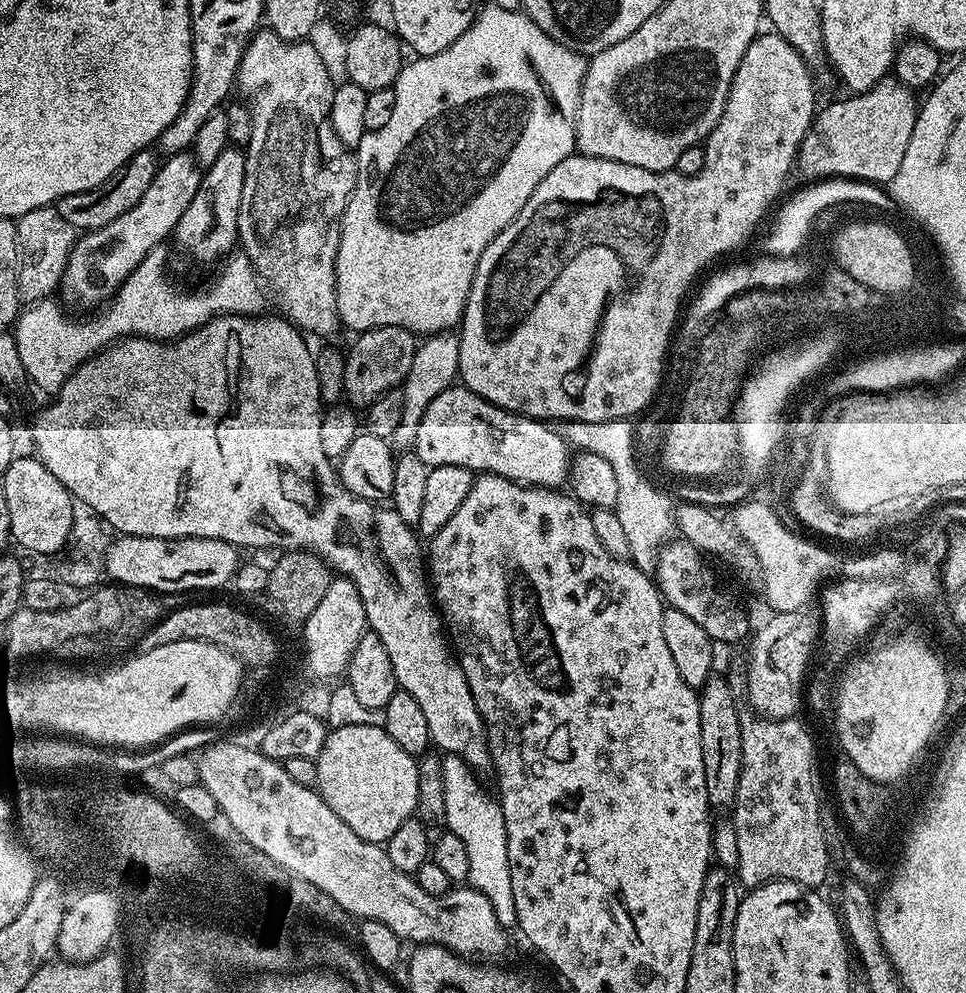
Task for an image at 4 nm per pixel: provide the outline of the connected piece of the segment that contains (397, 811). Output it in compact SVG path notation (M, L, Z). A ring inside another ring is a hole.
M384 727L332 728L315 762L318 766L316 791L324 799L326 806L330 806L330 810L334 810L334 814L338 814L338 818L342 818L342 822L346 822L346 826L350 826L350 830L358 834L358 838L371 844L387 845L390 834L394 834L394 830L398 830L402 822L415 817L418 806L417 757L406 754L406 750L402 750L402 746L398 746L398 742L394 742L394 738L386 734Z

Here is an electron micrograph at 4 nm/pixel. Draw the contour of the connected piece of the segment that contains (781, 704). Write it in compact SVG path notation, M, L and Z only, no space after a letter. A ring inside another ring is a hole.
M812 610L772 612L769 620L757 632L755 629L747 641L746 697L752 703L749 704L751 711L767 719L793 719L800 708L800 699L805 699L808 663L822 640L821 617L808 611Z

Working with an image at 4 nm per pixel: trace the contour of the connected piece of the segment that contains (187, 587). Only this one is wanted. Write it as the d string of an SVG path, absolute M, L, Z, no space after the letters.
M123 534L117 535L115 537L117 540L107 545L106 551L103 553L103 571L111 578L117 585L128 585L130 587L142 587L152 589L154 592L158 593L168 593L168 592L187 592L189 594L195 593L197 588L206 588L209 590L216 590L220 588L223 584L231 585L233 583L236 570L240 567L242 563L241 553L238 551L236 545L227 544L222 542L218 538L178 538L177 540L167 540L166 538L150 538L149 536L126 536Z

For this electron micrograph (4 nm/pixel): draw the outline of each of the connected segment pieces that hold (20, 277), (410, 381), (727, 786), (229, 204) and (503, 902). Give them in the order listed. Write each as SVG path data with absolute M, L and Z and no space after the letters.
M55 207L35 208L30 210L30 214L19 216L16 220L16 246L20 262L16 266L16 281L20 299L25 305L49 299L59 289L77 239L76 228L70 226L70 222L66 222L66 218L62 218L62 214L58 214Z
M455 331L441 332L435 336L427 337L423 342L417 343L414 362L410 362L410 374L406 374L402 385L404 405L398 426L394 430L390 441L397 453L415 449L418 438L418 422L422 422L422 414L442 390L453 387L460 375L460 337Z
M722 675L709 676L703 688L699 689L700 705L698 722L702 730L702 770L706 770L706 798L709 809L731 809L736 802L738 778L742 774L742 726L741 705L736 705L737 693L728 685Z
M226 147L201 175L198 194L194 194L190 206L186 206L186 214L182 214L174 233L177 246L190 259L201 260L204 264L211 260L220 262L237 247L238 210L242 206L242 182L246 178L244 157L239 147Z
M461 756L443 757L442 778L446 786L447 831L458 834L466 842L466 851L470 857L470 874L467 883L480 892L494 906L494 918L505 930L516 928L514 910L514 889L510 887L510 862L506 854L506 822L502 810L495 799L484 793L479 784L477 773Z

